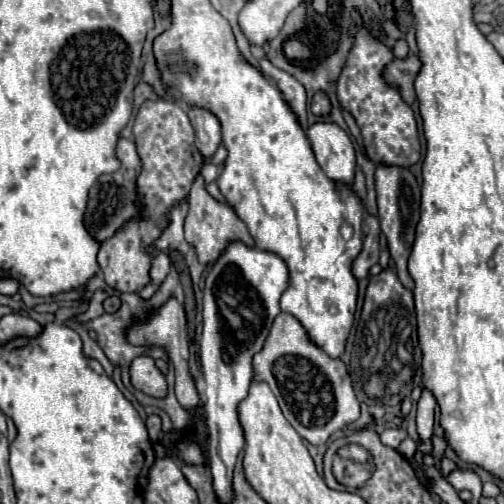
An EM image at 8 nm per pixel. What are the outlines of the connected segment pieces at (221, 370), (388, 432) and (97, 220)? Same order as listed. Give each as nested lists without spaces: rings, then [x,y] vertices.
[[[231,243],[229,251],[213,263],[203,289],[203,335],[201,335],[201,369],[205,377],[205,417],[209,427],[209,461],[213,487],[219,499],[229,501],[231,477],[237,453],[245,447],[243,427],[237,405],[249,395],[253,381],[251,359],[267,341],[275,317],[281,313],[279,297],[289,285],[285,261],[269,251],[251,249],[243,243]]]
[[[391,427],[391,429],[385,429],[385,431],[381,433],[381,441],[383,441],[385,445],[393,447],[393,449],[397,449],[399,443],[401,443],[405,437],[407,437],[407,431],[401,429],[401,427]]]
[[[121,137],[117,143],[117,149],[115,149],[115,155],[117,155],[121,167],[115,173],[101,175],[89,191],[89,203],[87,203],[87,211],[85,211],[85,229],[97,243],[109,241],[131,219],[143,219],[143,213],[145,213],[143,195],[139,193],[139,185],[137,185],[137,177],[141,173],[141,159],[135,149],[135,143],[131,139]]]

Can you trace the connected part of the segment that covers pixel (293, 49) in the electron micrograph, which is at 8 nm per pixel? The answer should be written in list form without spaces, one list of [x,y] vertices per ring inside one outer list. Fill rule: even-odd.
[[[289,39],[285,41],[285,55],[291,59],[291,61],[307,61],[311,57],[309,49],[299,41],[299,39]]]

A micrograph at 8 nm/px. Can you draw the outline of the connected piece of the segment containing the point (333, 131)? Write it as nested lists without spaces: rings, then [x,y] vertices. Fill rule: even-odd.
[[[315,121],[307,129],[307,137],[325,173],[337,183],[353,183],[355,149],[347,133],[333,121]]]

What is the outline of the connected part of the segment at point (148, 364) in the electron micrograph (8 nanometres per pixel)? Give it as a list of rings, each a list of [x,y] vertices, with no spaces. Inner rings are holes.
[[[147,355],[135,357],[129,365],[129,375],[131,375],[131,383],[135,389],[139,389],[147,395],[153,395],[153,397],[165,395],[165,389],[167,389],[165,377],[155,367],[151,357],[147,357]]]

